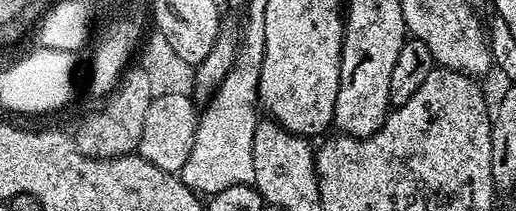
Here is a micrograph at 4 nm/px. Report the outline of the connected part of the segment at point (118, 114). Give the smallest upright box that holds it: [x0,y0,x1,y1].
[74,64,152,159]

